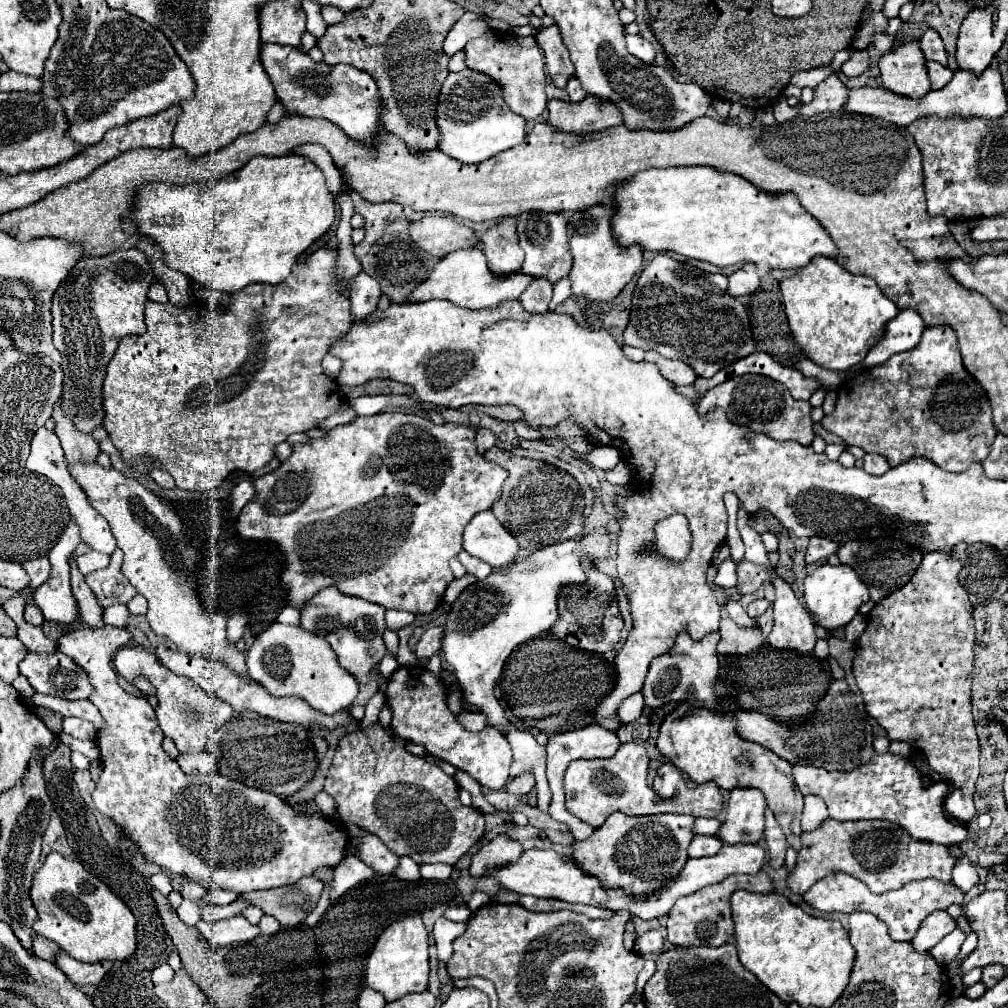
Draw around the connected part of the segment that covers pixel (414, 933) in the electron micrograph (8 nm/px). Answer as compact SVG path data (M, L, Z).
M420 915L402 917L384 929L368 959L366 985L380 991L386 1001L428 989L428 931Z

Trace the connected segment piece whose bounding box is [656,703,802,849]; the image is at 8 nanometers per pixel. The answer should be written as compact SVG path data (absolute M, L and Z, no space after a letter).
M680 703L662 723L658 743L658 751L670 763L674 763L682 773L686 773L694 783L712 781L720 789L746 789L756 787L764 793L768 809L776 813L776 819L794 849L800 849L800 817L802 817L802 795L796 791L792 779L792 763L780 759L776 753L766 747L744 741L736 735L734 723L730 717L720 715L710 709L696 709L688 703Z

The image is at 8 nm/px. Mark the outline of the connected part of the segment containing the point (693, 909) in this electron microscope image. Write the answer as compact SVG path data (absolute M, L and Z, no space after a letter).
M758 871L756 875L732 875L728 879L724 879L722 883L716 885L708 885L692 895L680 897L676 901L676 905L672 907L672 911L668 913L668 927L666 927L666 939L672 945L682 945L682 947L690 947L690 945L708 945L708 947L720 947L724 943L730 941L732 933L734 933L734 923L728 921L730 913L730 897L734 891L738 889L748 889L754 893L770 893L772 889L772 879L768 875L764 875L764 871Z

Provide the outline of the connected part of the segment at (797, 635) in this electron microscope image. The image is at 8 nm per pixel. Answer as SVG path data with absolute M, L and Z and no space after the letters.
M774 573L776 601L772 603L774 627L768 637L776 649L794 649L800 653L812 653L818 641L810 613L798 601L792 587Z

